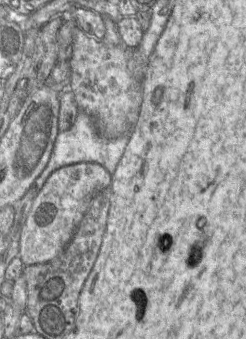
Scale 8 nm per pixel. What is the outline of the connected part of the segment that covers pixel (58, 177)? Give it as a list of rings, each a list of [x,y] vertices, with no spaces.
[[[79,162],[55,170],[33,200],[21,229],[19,257],[24,266],[46,263],[59,256],[72,239],[94,195],[112,183],[112,175],[95,162]]]

